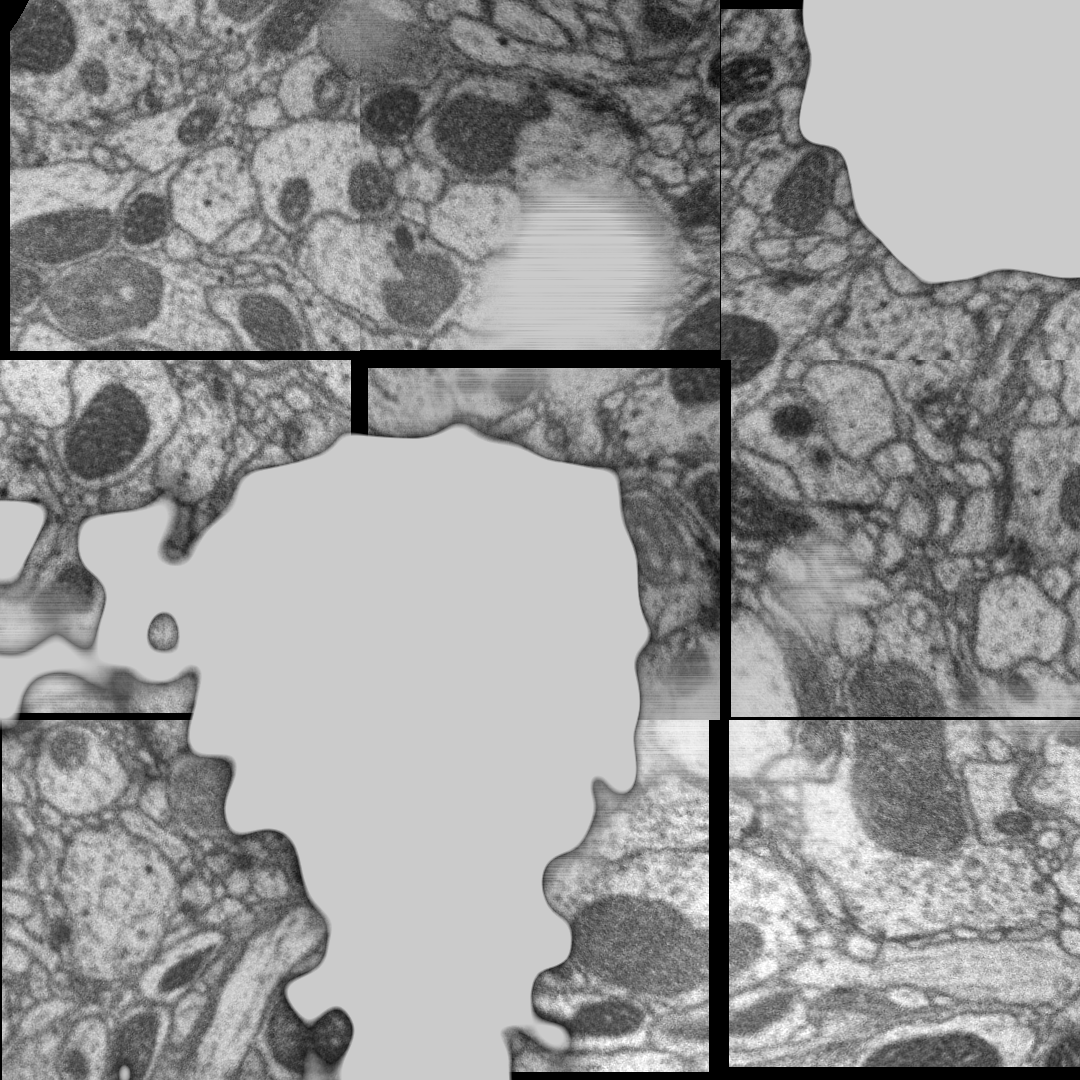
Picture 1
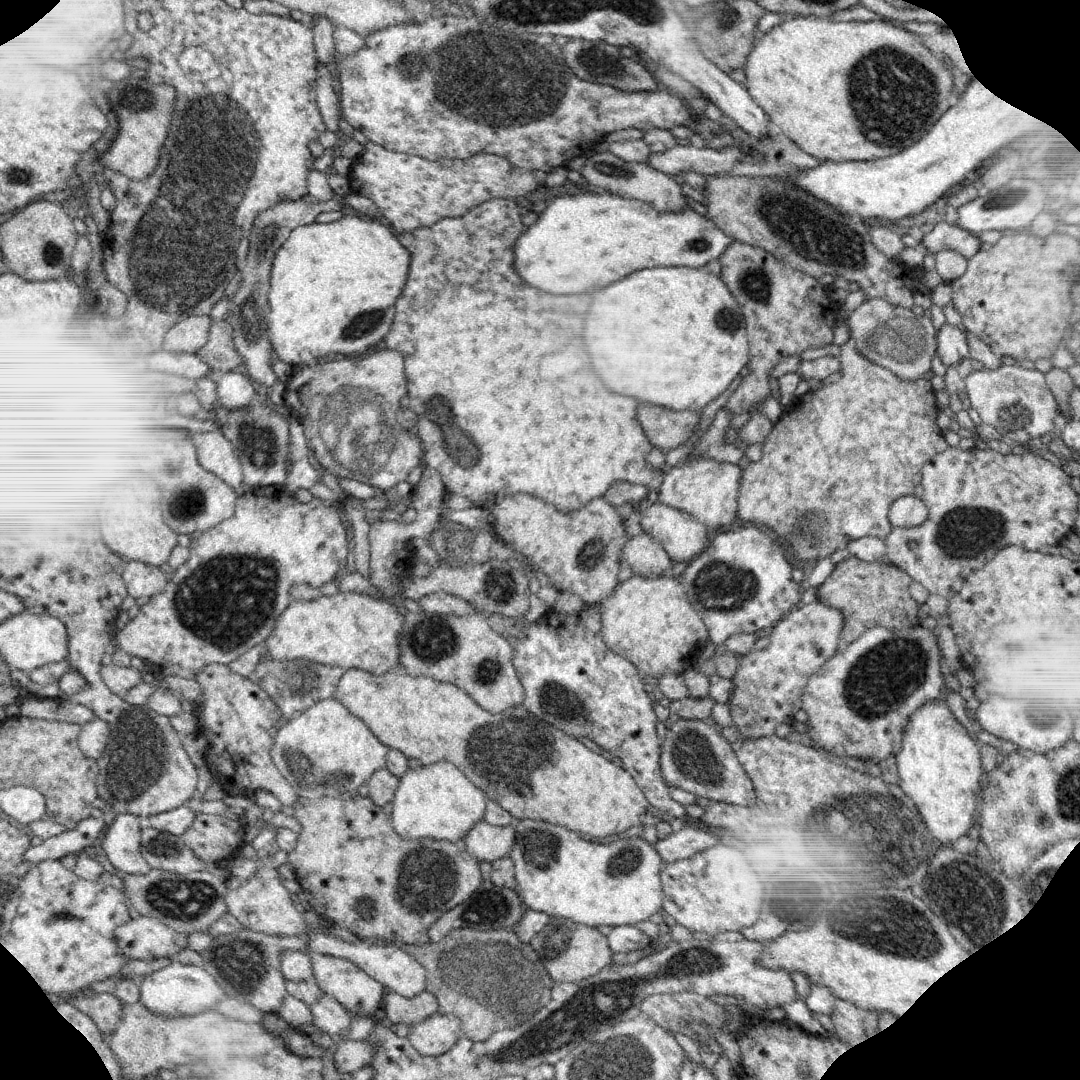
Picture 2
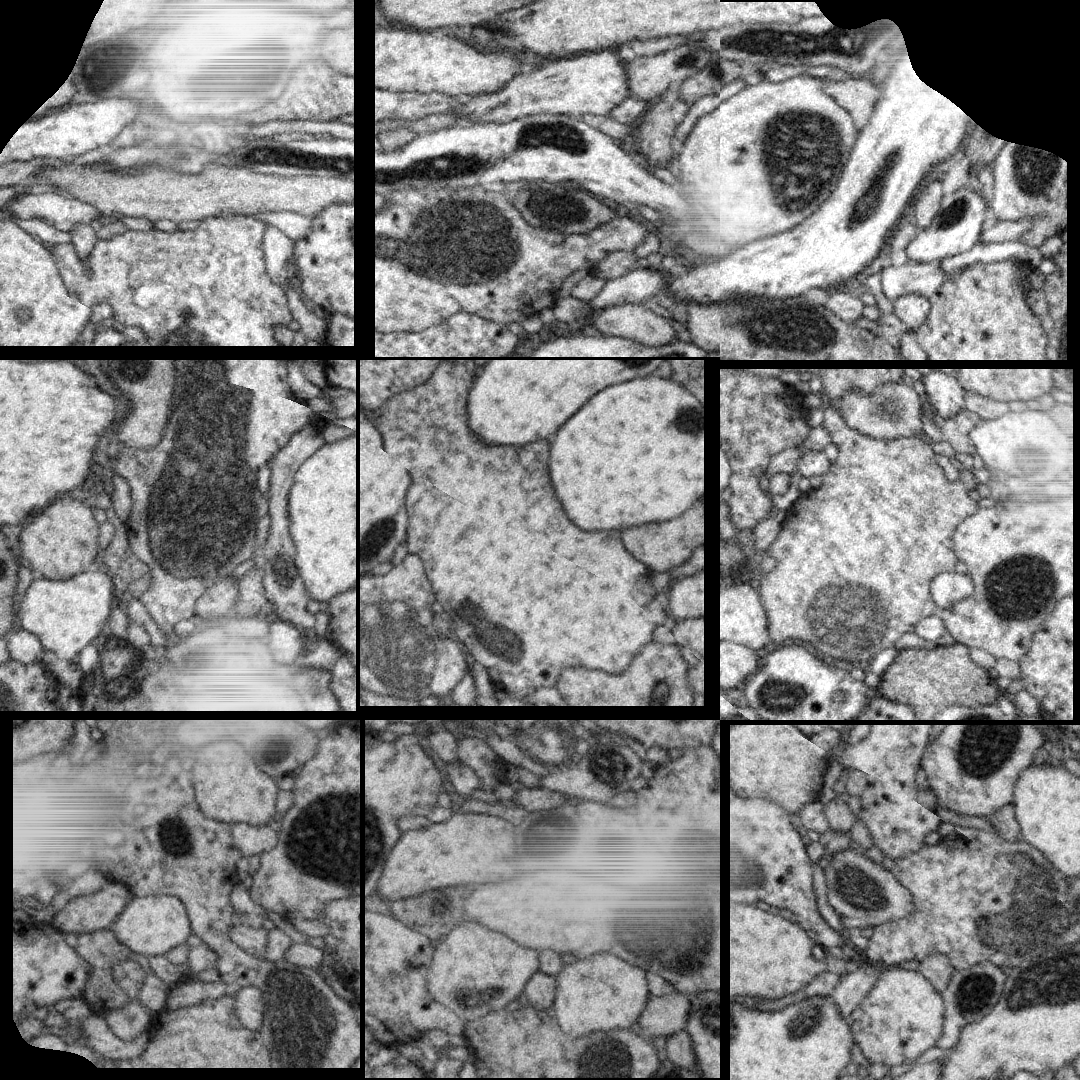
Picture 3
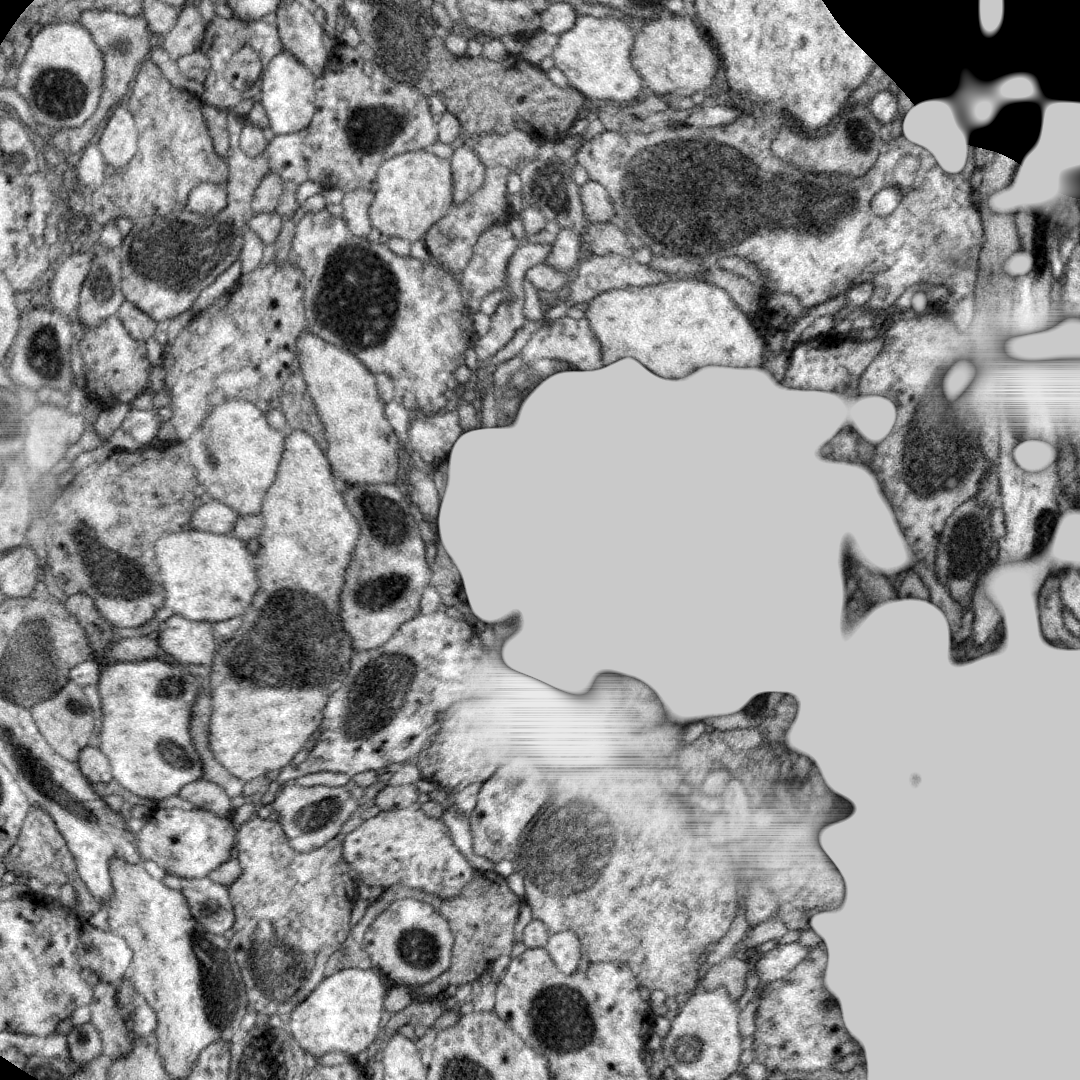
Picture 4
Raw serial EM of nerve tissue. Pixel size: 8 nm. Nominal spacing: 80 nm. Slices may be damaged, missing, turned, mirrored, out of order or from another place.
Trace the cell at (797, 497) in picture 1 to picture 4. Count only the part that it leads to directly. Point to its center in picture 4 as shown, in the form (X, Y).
(484, 272)

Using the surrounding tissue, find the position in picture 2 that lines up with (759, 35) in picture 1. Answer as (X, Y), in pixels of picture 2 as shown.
(143, 925)

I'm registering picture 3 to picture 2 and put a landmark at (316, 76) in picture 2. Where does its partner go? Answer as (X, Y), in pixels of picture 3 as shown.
(274, 267)

